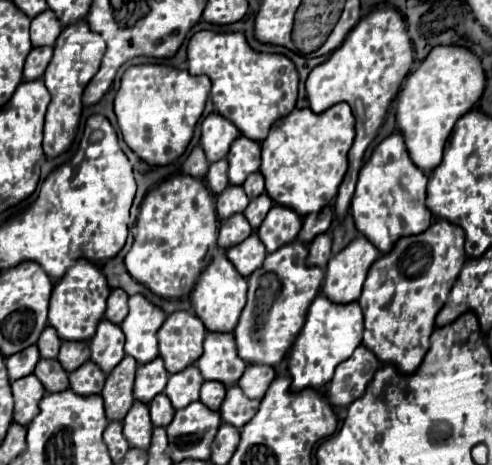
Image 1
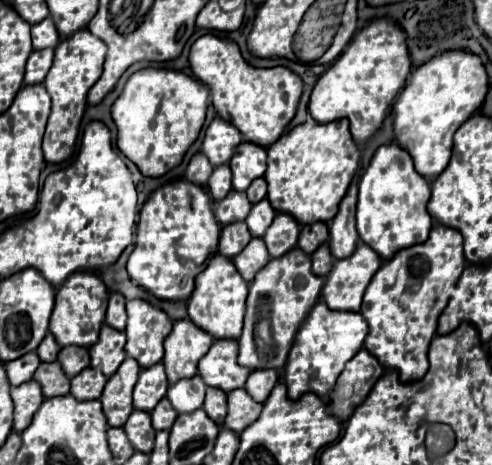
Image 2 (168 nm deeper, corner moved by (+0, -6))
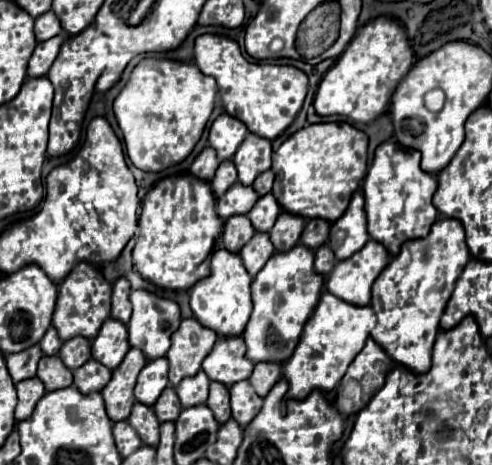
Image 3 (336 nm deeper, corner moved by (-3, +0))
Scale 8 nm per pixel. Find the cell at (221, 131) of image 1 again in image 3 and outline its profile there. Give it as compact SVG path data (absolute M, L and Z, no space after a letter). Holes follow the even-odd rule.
M223 112L211 124L209 144L217 150L217 158L223 162L223 160L233 158L233 154L237 152L239 144L245 138L245 134L247 134L247 126L241 120Z

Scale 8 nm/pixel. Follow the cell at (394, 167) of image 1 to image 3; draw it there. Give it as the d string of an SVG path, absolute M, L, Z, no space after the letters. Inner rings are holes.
M387 140L377 146L373 164L363 180L369 236L381 242L393 256L399 254L403 242L425 238L431 224L437 220L437 210L431 204L433 192L437 190L437 178L425 174L419 168L419 160L421 154L417 150L405 148L395 140Z

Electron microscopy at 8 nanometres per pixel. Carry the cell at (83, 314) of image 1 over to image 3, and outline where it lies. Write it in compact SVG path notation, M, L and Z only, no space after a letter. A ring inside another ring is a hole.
M79 262L71 274L59 284L59 298L57 298L57 306L55 306L55 314L53 314L53 326L59 332L61 340L69 340L75 336L83 336L93 340L99 330L101 324L109 318L111 312L111 284L103 278L103 274L93 268L87 262Z

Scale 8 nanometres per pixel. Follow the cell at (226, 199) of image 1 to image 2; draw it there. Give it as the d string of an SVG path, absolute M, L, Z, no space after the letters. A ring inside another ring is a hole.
M232 190L224 200L220 200L216 204L216 218L220 224L232 224L232 222L238 222L238 220L244 220L250 212L252 204L248 202L246 198L246 192L238 192L238 190Z

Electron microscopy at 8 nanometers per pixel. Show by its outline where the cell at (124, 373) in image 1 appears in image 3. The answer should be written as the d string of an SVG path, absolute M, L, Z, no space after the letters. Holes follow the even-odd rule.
M131 348L127 352L127 356L123 358L123 362L113 370L109 384L101 390L105 408L107 408L107 416L113 422L129 418L131 408L135 404L135 396L133 396L135 380L145 364L147 364L147 360L145 360L143 352Z

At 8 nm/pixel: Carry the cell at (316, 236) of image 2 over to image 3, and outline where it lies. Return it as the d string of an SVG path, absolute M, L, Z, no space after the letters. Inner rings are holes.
M321 218L307 220L305 230L301 234L301 244L305 244L311 250L323 246L327 242L327 238L329 238L329 226L331 224L327 220L321 220Z

